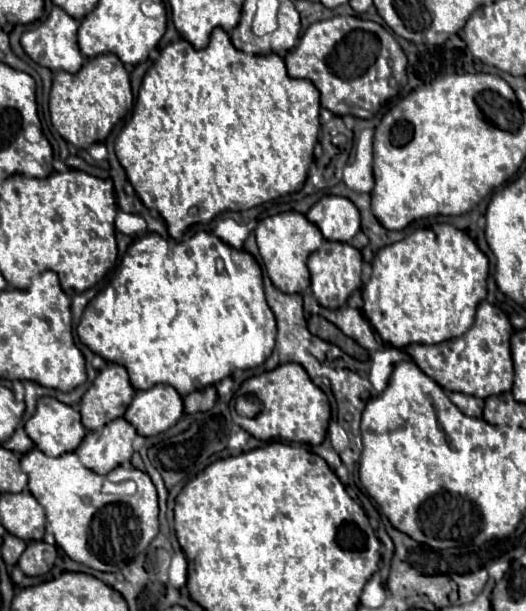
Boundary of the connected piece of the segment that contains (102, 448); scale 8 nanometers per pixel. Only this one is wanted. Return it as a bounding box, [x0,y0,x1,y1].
[77,417,137,475]

